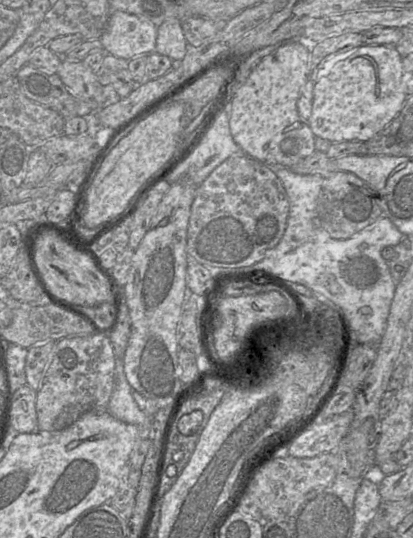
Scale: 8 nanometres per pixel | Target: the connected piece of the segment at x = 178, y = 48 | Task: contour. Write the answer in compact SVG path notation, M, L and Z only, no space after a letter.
M168 18L157 26L154 52L168 56L173 62L179 62L186 53L186 43L179 19Z

